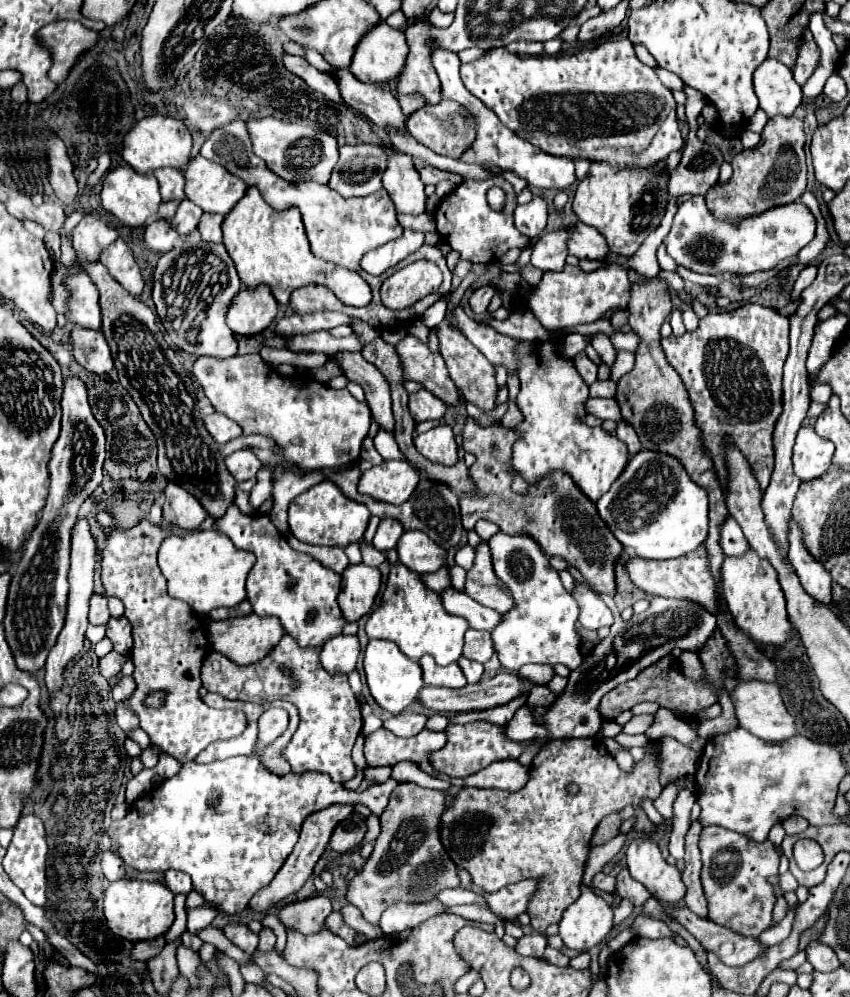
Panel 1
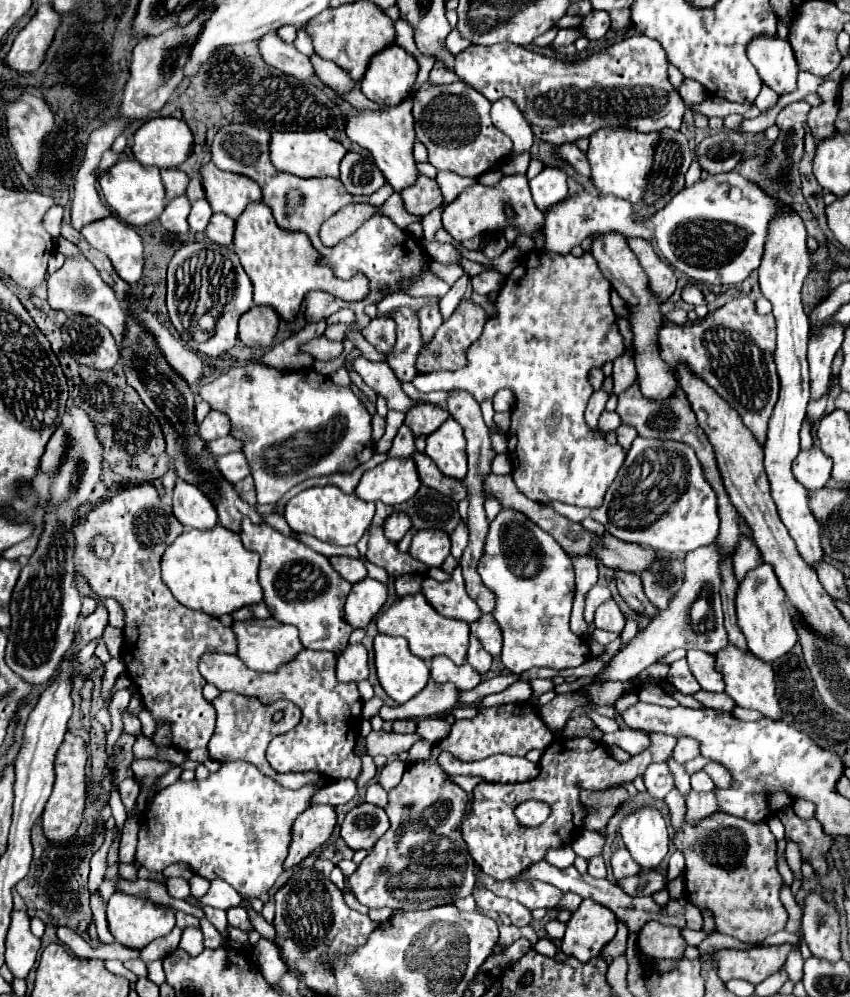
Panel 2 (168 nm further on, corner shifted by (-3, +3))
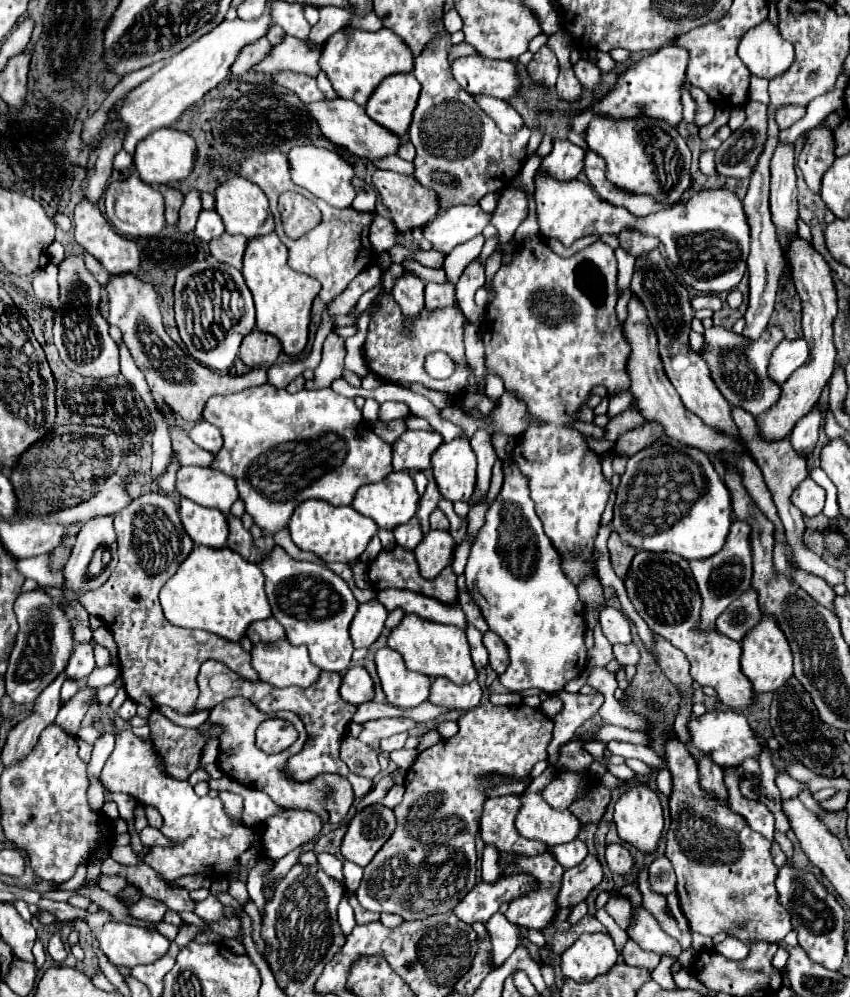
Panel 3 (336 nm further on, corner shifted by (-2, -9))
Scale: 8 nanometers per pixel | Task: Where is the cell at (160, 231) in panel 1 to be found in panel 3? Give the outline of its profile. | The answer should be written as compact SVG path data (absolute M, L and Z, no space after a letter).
M189 190L185 194L185 204L181 206L181 212L179 212L177 228L179 228L181 234L193 232L199 212L201 212L201 192L199 190Z

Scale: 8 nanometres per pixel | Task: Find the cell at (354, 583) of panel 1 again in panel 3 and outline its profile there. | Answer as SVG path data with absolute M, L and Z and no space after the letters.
M377 600L359 604L359 612L351 622L351 640L355 648L369 648L381 634L387 610Z

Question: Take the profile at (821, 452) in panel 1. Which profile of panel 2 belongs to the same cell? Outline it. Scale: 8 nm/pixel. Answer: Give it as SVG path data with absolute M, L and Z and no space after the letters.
M818 446L802 450L792 464L792 472L796 480L806 490L818 490L826 486L830 478L830 470L832 470L832 458L828 458L828 454L824 454Z

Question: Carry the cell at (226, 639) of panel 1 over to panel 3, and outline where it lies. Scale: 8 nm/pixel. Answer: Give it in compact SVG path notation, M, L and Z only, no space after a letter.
M287 640L273 644L255 644L251 650L251 664L259 678L271 686L313 686L321 670L309 660L305 646L291 646Z

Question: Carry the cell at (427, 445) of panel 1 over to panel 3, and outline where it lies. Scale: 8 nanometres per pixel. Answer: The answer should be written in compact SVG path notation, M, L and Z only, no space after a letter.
M467 438L443 442L431 458L433 476L445 500L467 502L475 490L477 458Z

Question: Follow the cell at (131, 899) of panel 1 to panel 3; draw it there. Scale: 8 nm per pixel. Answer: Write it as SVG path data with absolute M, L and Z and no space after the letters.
M113 920L103 924L95 940L111 964L129 970L139 964L151 964L169 950L169 940L163 934Z

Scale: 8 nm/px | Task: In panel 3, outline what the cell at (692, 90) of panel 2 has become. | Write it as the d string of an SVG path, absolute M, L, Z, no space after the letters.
M689 86L689 92L693 98L697 98L697 118L695 118L695 124L697 126L705 126L713 120L715 116L715 106L709 102L709 96L701 90L701 88L695 88L695 86Z

